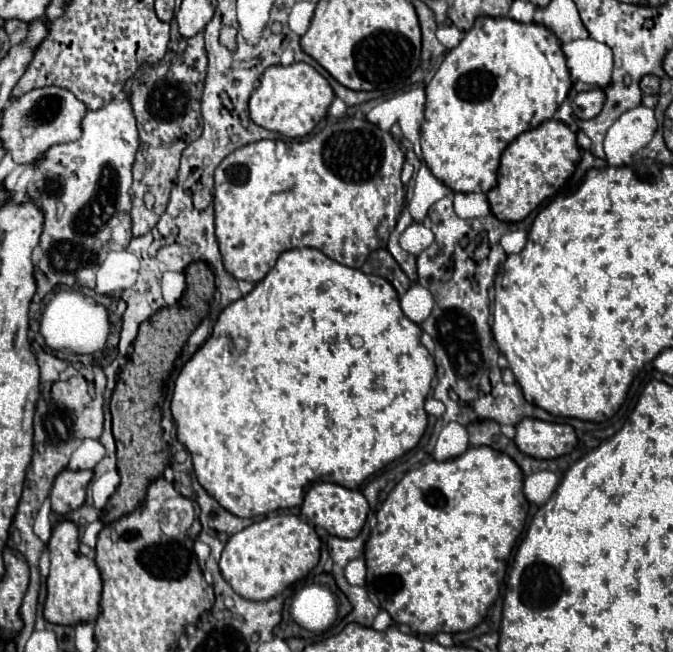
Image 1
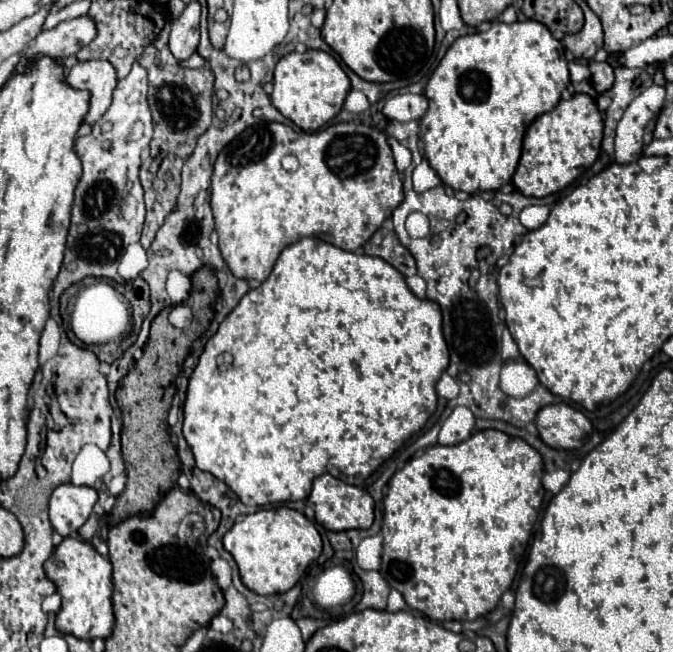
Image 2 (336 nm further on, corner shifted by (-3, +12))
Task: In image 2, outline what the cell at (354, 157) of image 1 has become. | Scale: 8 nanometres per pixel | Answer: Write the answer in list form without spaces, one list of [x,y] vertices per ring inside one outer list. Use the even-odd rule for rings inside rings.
[[[257,123],[253,127],[247,127],[239,137],[235,137],[217,157],[215,161],[215,171],[211,177],[211,209],[213,209],[213,217],[215,217],[215,231],[219,235],[219,249],[223,253],[223,259],[227,263],[227,267],[231,269],[231,273],[239,279],[257,279],[257,281],[265,281],[279,257],[279,253],[295,243],[301,237],[327,237],[329,243],[345,249],[345,251],[359,251],[369,239],[371,235],[381,227],[381,223],[391,215],[391,211],[403,201],[403,181],[399,177],[399,171],[395,167],[395,159],[393,159],[393,151],[389,147],[387,141],[387,133],[379,131],[373,125],[365,125],[365,123],[337,123],[337,125],[329,125],[321,131],[315,133],[305,133],[305,131],[295,131],[289,125],[281,125],[281,123]]]

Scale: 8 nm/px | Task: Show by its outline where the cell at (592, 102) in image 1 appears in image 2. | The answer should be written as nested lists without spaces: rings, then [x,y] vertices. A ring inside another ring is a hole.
[[[591,61],[589,71],[591,71],[591,83],[593,83],[593,87],[599,95],[611,89],[611,85],[613,85],[613,67],[609,63]]]

